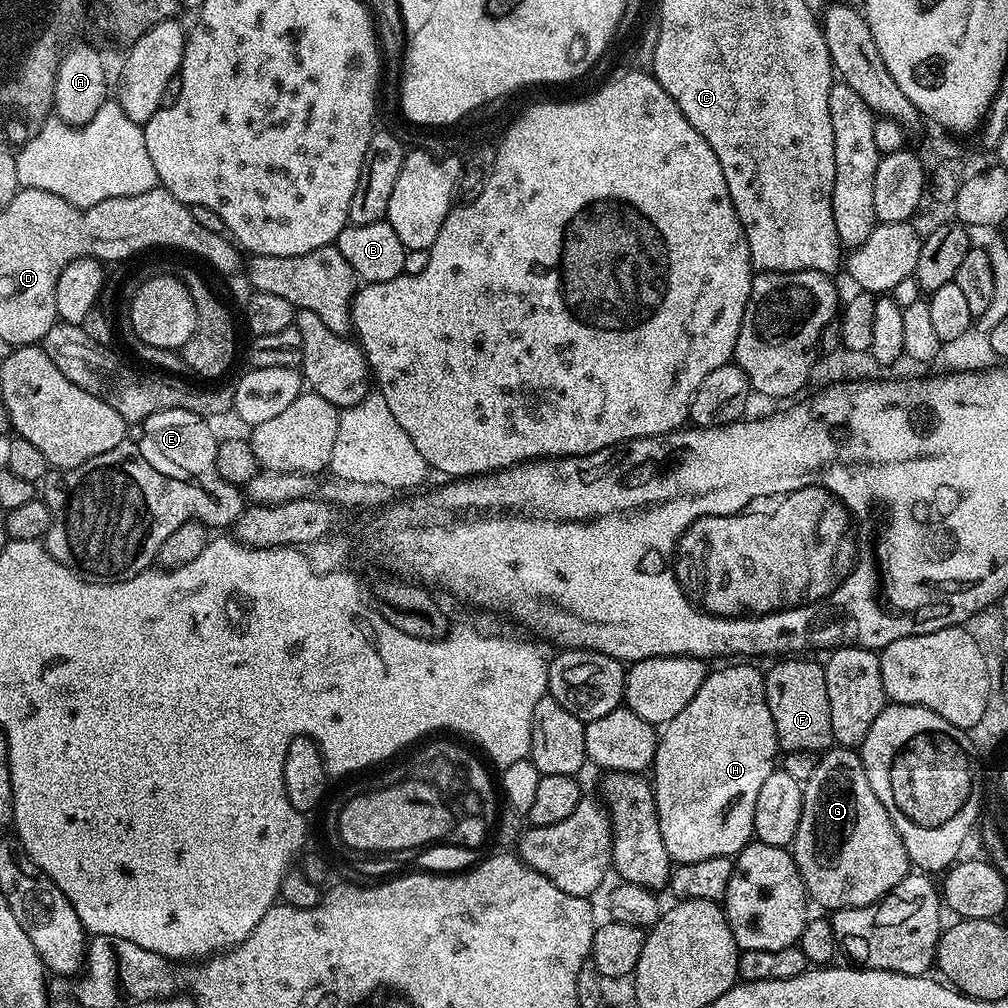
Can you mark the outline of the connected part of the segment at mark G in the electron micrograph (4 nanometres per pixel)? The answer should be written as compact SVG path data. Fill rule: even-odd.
M839 746L829 748L817 759L814 774L810 774L803 786L802 818L790 851L796 858L805 892L827 910L865 908L878 903L894 890L894 886L898 886L898 882L902 882L904 876L909 875L910 861L886 806L878 802L878 794L874 794L870 787L870 778L866 778L859 751Z

